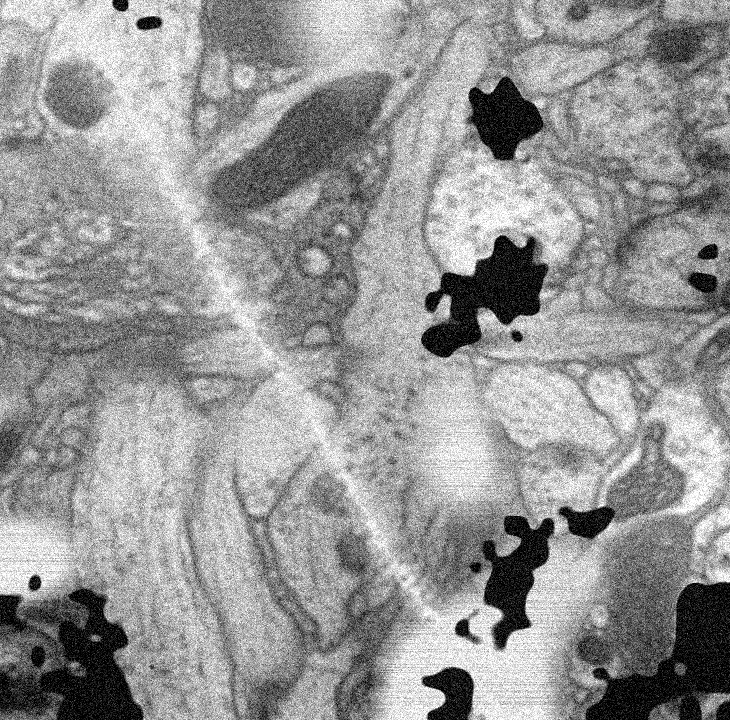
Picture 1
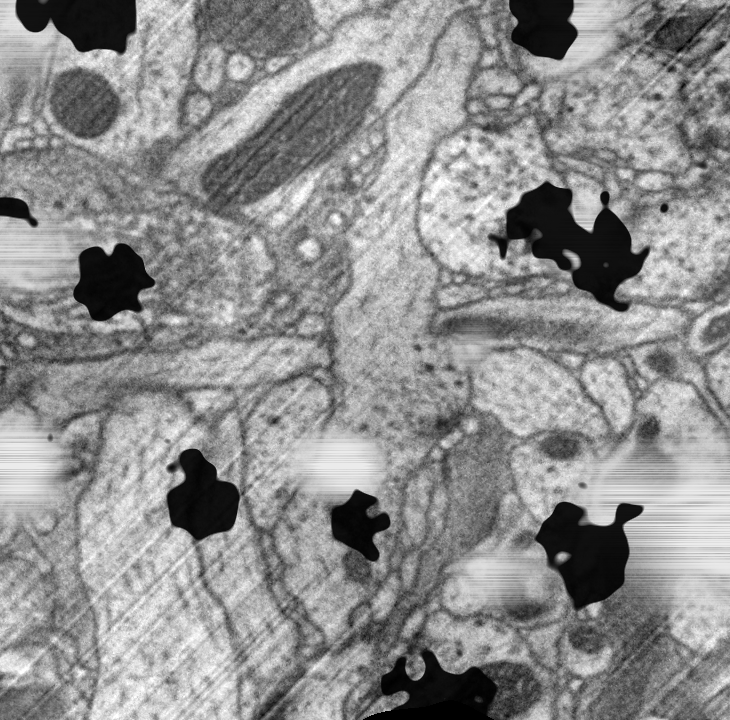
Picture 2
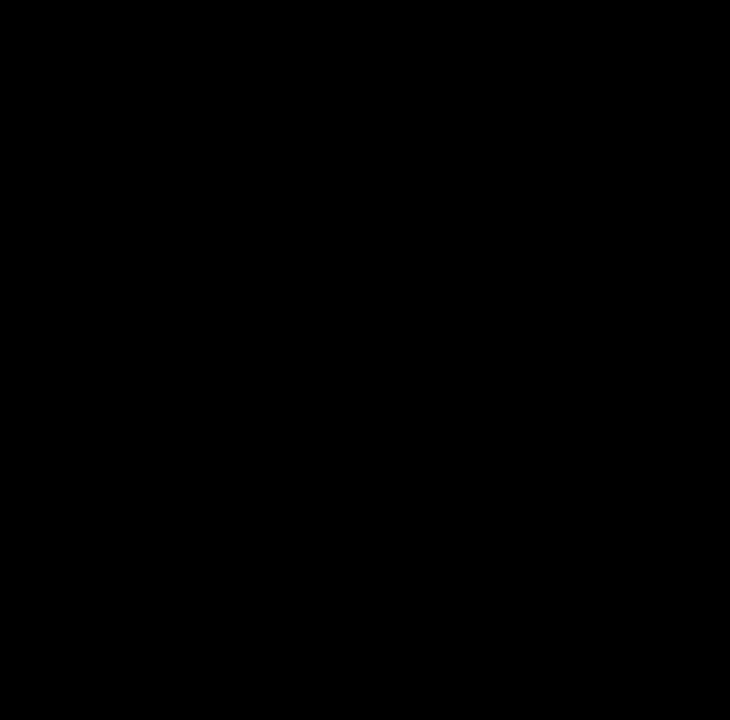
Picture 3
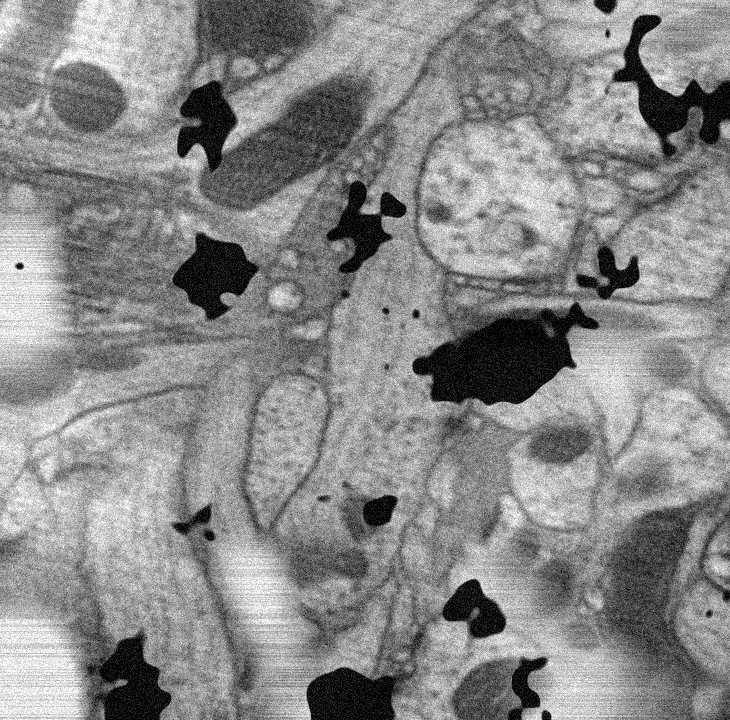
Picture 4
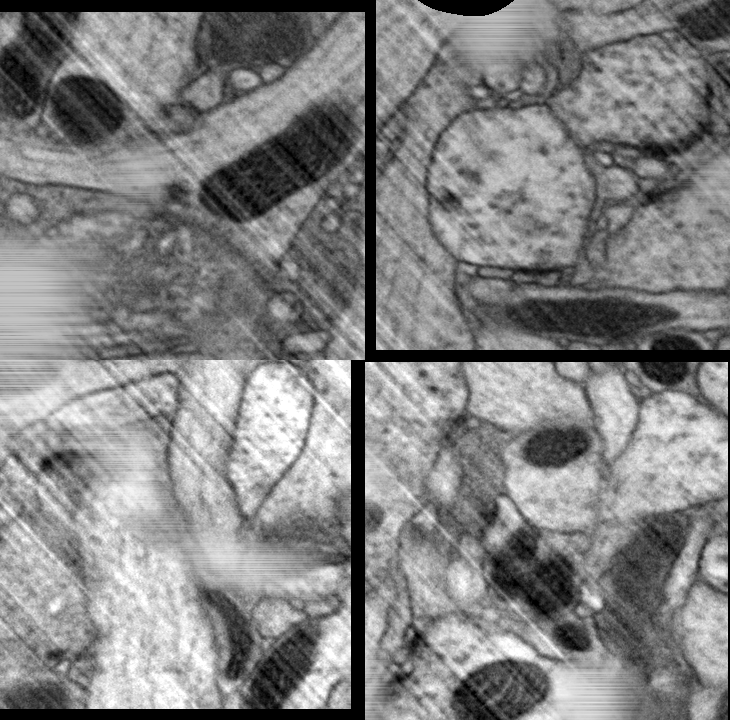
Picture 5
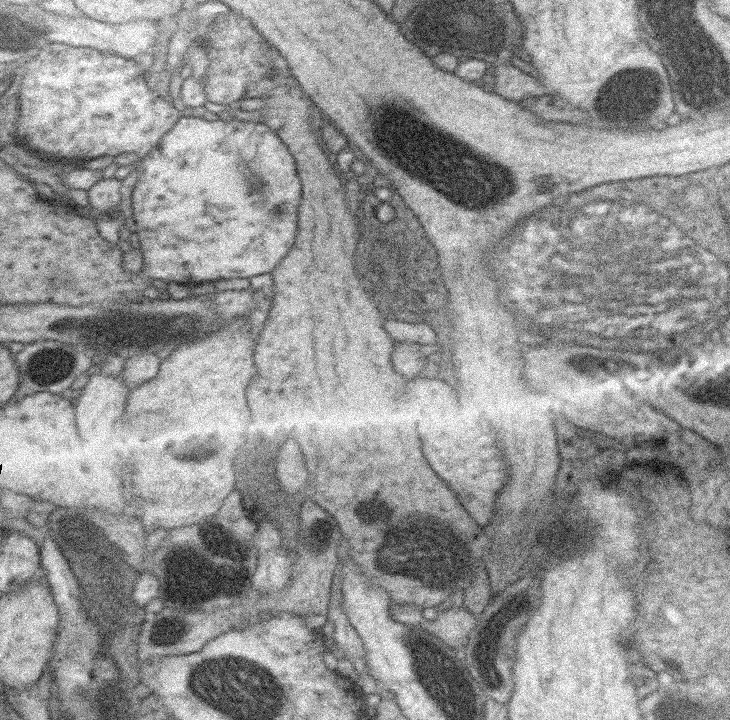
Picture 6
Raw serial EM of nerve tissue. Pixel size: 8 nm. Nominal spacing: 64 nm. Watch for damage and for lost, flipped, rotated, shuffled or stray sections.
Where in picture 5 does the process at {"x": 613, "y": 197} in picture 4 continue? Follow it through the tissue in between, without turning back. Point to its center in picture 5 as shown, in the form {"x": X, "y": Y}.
{"x": 614, "y": 184}

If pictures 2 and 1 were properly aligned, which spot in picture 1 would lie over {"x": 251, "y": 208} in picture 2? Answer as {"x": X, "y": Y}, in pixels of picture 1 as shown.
{"x": 257, "y": 219}

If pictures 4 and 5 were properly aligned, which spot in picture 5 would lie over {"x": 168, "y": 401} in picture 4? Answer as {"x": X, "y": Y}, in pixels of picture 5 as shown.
{"x": 153, "y": 389}

